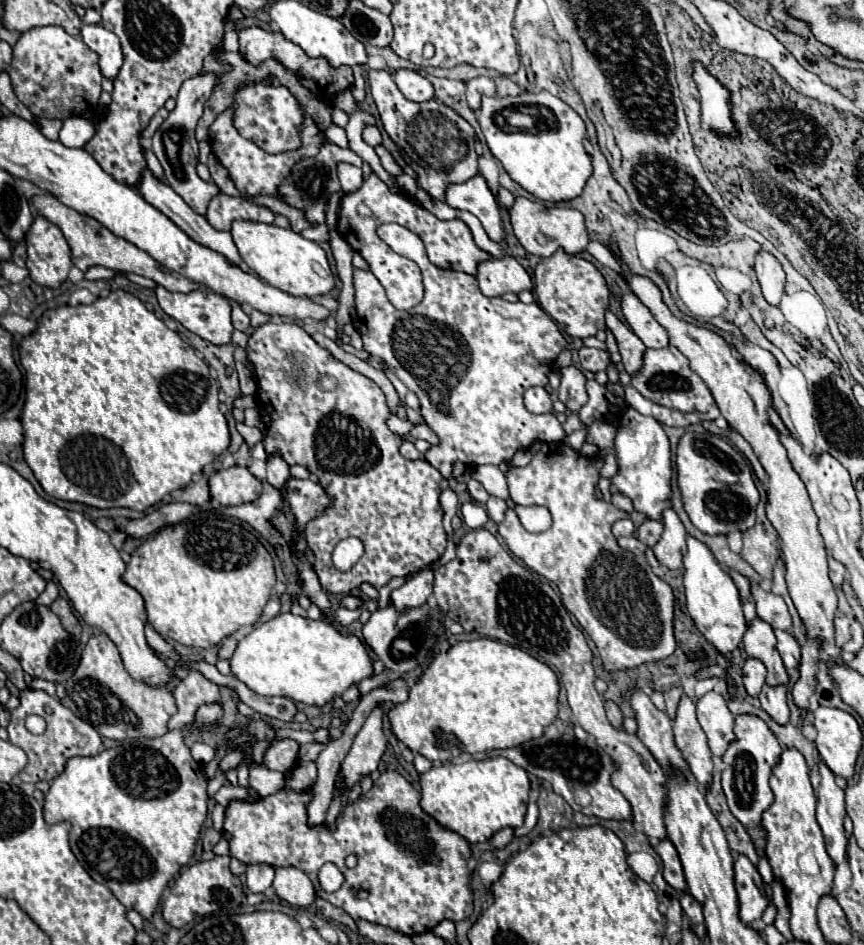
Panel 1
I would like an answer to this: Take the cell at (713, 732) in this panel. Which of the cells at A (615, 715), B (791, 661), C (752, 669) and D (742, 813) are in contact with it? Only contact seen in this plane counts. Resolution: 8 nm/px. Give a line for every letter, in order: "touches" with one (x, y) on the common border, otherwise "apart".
A: apart
B: apart
C: apart
D: touches (731, 739)

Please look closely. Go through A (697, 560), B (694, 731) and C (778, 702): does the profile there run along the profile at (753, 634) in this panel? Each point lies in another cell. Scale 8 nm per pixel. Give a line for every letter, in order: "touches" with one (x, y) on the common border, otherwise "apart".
A: touches (742, 637)
B: apart
C: touches (776, 684)

